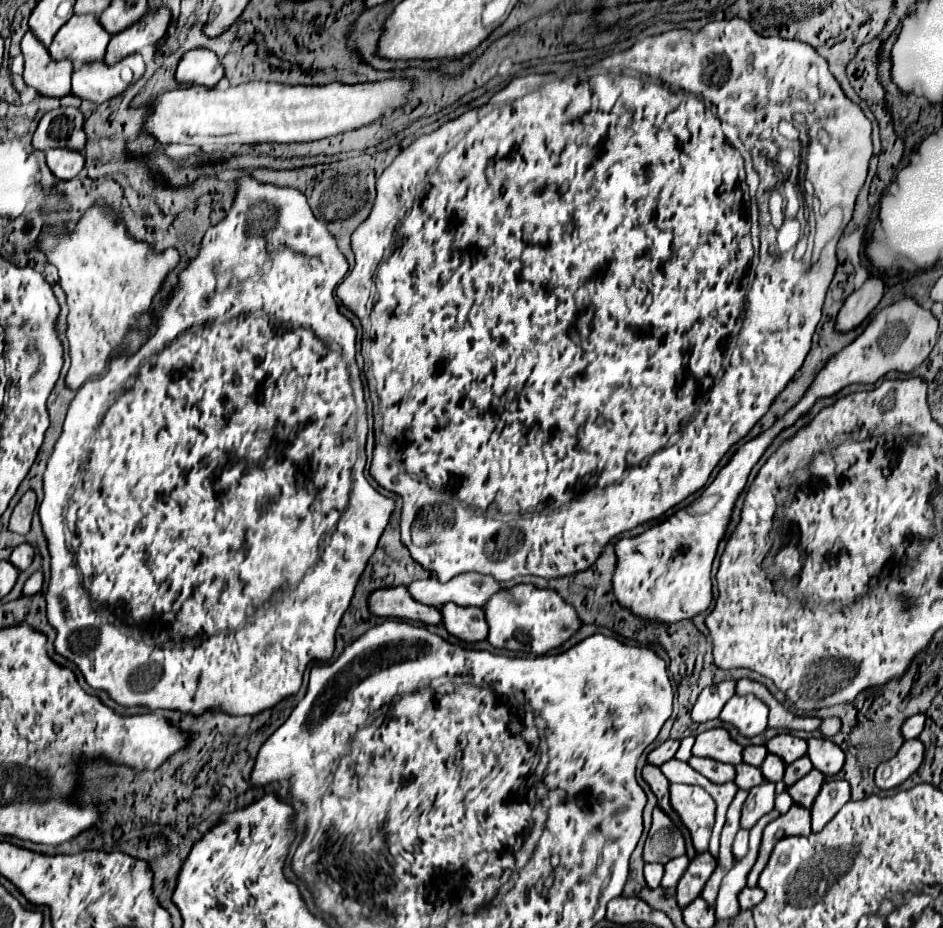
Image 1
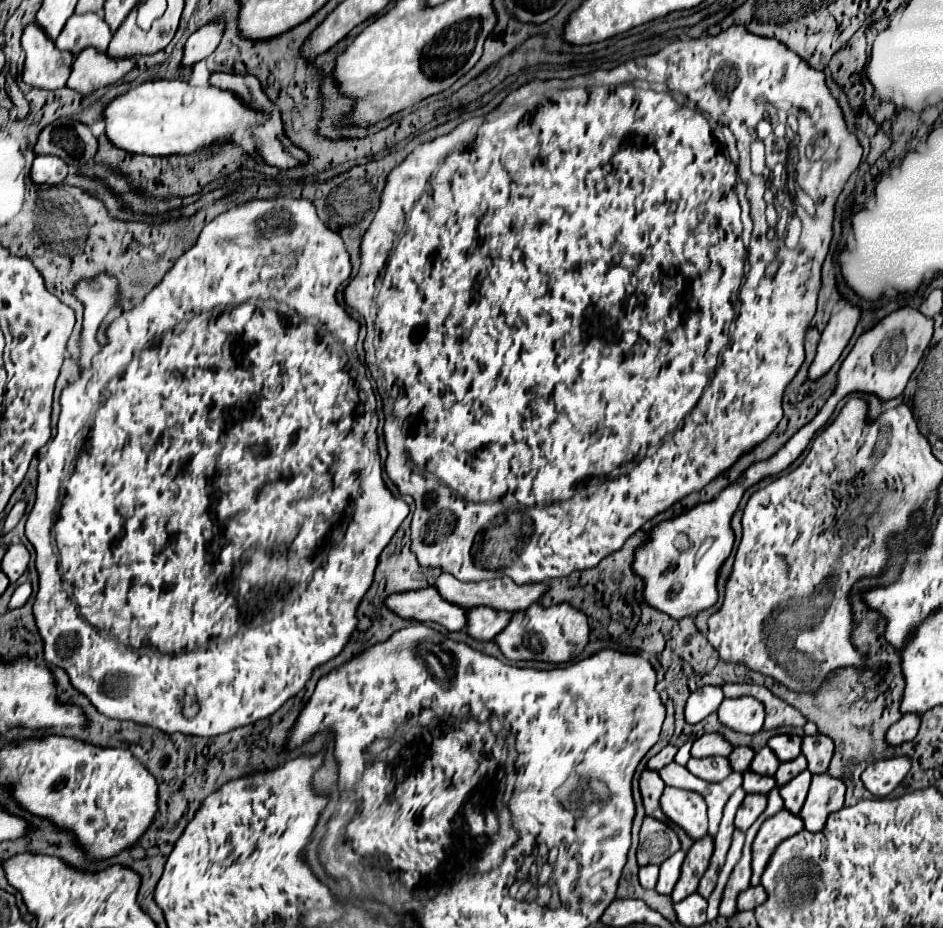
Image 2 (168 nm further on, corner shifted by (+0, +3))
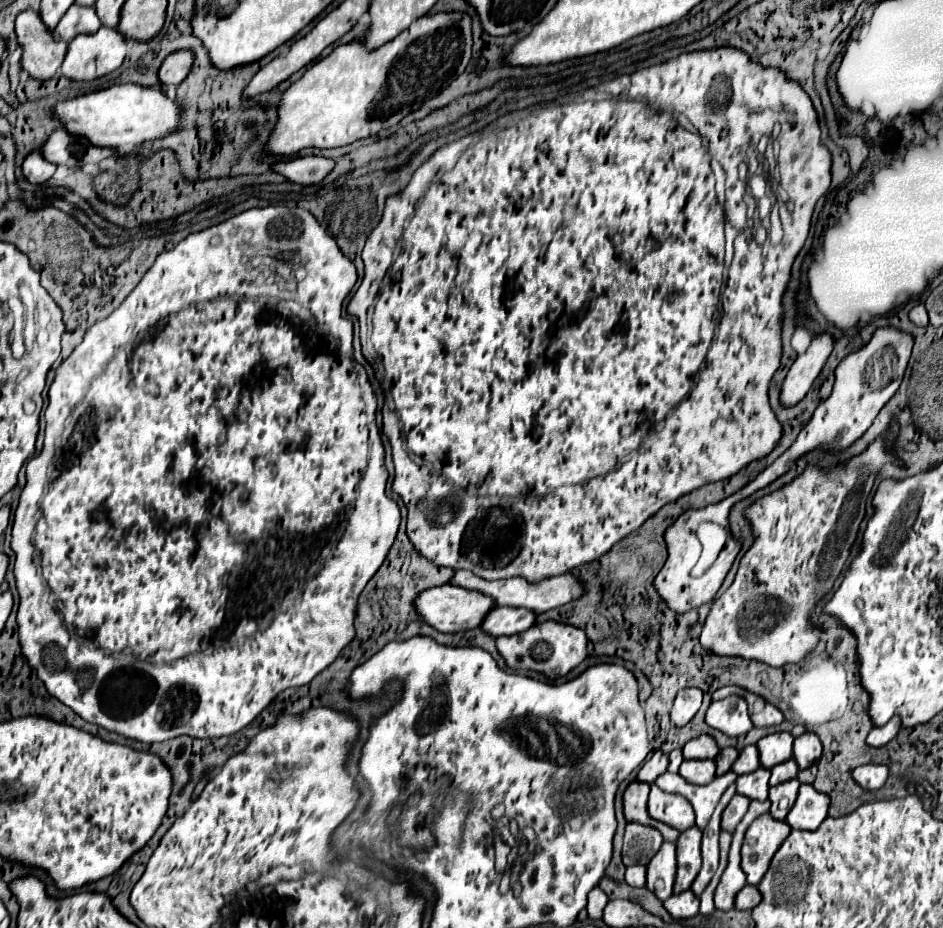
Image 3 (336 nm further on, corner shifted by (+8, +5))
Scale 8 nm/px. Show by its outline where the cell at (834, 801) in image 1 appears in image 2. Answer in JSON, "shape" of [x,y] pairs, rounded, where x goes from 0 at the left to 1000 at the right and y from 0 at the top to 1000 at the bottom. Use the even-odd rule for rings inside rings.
{"shape":[[[878,833],[863,835],[855,865],[848,874],[853,891],[857,895],[870,895],[876,889],[878,878],[895,870],[895,855],[897,848],[891,839],[884,839]]]}

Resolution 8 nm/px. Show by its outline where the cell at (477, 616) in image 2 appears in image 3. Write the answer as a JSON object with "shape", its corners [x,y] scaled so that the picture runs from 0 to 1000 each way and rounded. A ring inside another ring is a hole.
{"shape":[[[528,654],[517,661],[517,665],[511,671],[511,678],[524,686],[530,686],[530,684],[556,682],[566,671],[568,671],[568,661],[564,661],[562,656]]]}

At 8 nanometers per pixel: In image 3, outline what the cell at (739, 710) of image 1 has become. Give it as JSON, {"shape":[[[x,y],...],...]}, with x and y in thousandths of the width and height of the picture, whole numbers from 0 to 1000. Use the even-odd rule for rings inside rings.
{"shape":[[[776,749],[755,758],[753,762],[755,762],[755,786],[761,786],[772,794],[785,794],[800,783],[793,770],[793,760],[787,751]]]}

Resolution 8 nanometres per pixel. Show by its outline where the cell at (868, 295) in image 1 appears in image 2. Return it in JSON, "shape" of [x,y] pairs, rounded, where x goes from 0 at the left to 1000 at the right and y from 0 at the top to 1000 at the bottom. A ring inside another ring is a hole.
{"shape":[[[899,327],[893,335],[884,337],[880,342],[876,355],[872,357],[872,365],[867,370],[865,385],[857,400],[859,408],[867,408],[889,389],[891,380],[895,378],[895,374],[899,372],[899,367],[906,359],[910,344],[912,344],[912,331],[908,327]]]}

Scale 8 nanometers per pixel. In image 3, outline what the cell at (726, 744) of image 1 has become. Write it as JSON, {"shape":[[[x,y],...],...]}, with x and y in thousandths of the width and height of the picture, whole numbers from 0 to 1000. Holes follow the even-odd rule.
{"shape":[[[740,792],[725,803],[725,818],[757,818],[761,809],[757,794]]]}

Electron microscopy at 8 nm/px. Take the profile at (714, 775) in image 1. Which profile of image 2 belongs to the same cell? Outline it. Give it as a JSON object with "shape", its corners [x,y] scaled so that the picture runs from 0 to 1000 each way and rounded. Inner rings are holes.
{"shape":[[[734,816],[727,827],[738,837],[755,842],[755,844],[766,842],[766,839],[770,839],[776,833],[776,827],[774,827],[770,816],[747,816],[747,818]]]}

